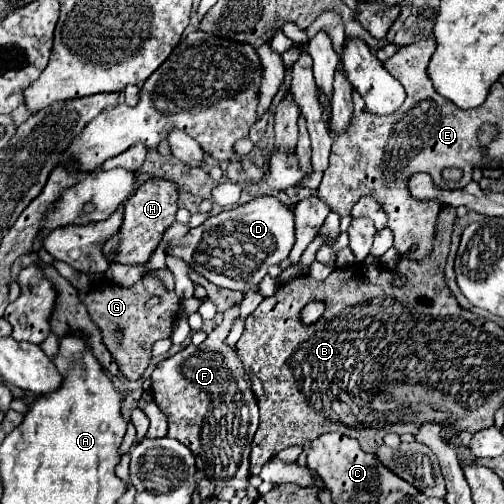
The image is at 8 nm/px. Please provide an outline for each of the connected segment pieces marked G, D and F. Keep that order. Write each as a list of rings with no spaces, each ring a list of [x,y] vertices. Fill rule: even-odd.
[[[148,273],[140,281],[136,281],[132,287],[122,287],[114,281],[108,281],[108,279],[94,281],[90,291],[82,299],[82,303],[86,305],[92,321],[100,327],[104,345],[112,353],[114,361],[118,363],[118,369],[124,373],[124,377],[136,381],[136,379],[140,379],[140,375],[148,367],[154,341],[170,337],[172,323],[178,315],[180,297],[174,291],[168,291],[156,275]],[[150,297],[158,297],[160,303],[154,307],[146,307],[146,301]],[[116,331],[122,333],[120,341],[116,337]]]
[[[258,197],[246,205],[222,211],[210,217],[204,225],[190,229],[184,239],[174,239],[164,253],[184,259],[196,273],[210,283],[236,291],[252,291],[268,267],[284,261],[294,245],[294,213],[276,197]]]
[[[230,307],[224,311],[224,321],[208,333],[204,343],[200,347],[188,345],[180,353],[160,361],[152,373],[152,397],[160,411],[168,419],[168,433],[166,437],[176,437],[180,443],[184,443],[196,457],[196,465],[204,467],[206,479],[214,483],[228,483],[230,479],[238,479],[236,469],[248,469],[248,457],[252,447],[252,437],[258,429],[258,403],[250,389],[250,379],[240,363],[240,357],[234,347],[226,345],[228,331],[232,327],[232,321],[240,315],[240,307]]]

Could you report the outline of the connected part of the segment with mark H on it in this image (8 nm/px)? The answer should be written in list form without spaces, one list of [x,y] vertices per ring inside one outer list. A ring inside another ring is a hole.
[[[150,179],[142,183],[124,205],[124,223],[120,229],[116,257],[108,261],[144,265],[148,257],[154,253],[154,249],[158,247],[164,231],[176,221],[176,211],[178,211],[178,191],[174,183],[164,179]]]

